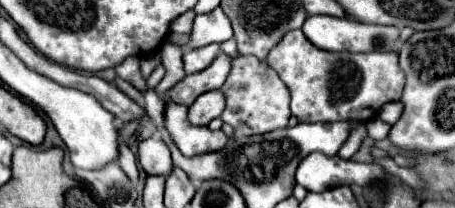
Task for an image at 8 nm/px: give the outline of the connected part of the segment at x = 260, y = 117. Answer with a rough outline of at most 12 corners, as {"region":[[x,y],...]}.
{"region":[[235,57],[221,115],[239,135],[287,127],[289,89],[265,61]]}

